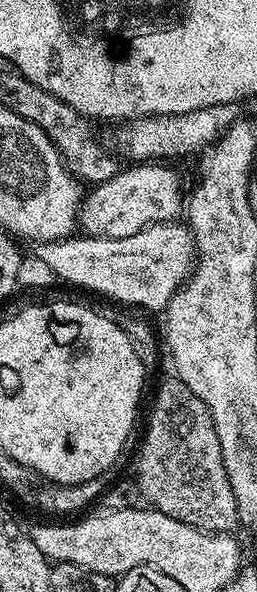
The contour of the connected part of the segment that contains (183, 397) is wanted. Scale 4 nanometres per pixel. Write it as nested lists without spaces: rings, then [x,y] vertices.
[[[169,377],[158,387],[154,395],[154,408],[150,411],[150,420],[146,423],[146,436],[142,439],[142,448],[138,451],[138,475],[136,482],[141,498],[153,510],[168,517],[176,517],[188,525],[202,531],[230,533],[239,526],[236,497],[224,469],[224,457],[220,449],[220,437],[216,437],[216,425],[210,416],[210,410],[177,377]]]

